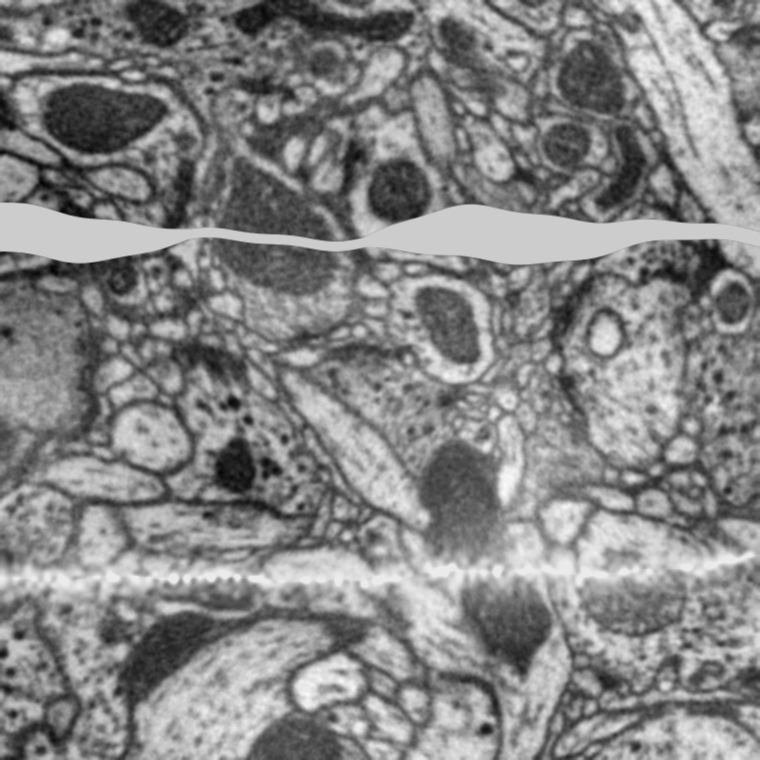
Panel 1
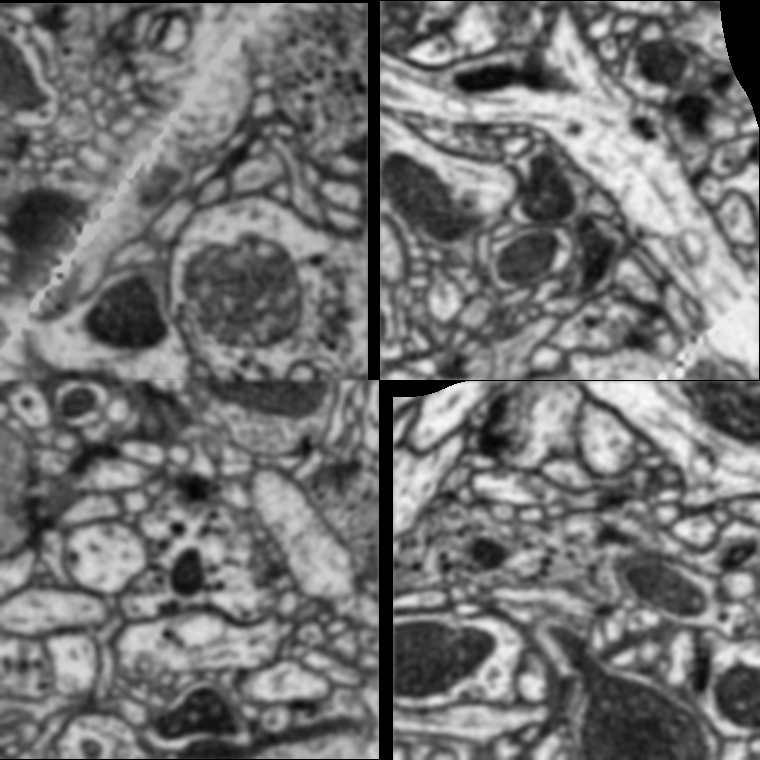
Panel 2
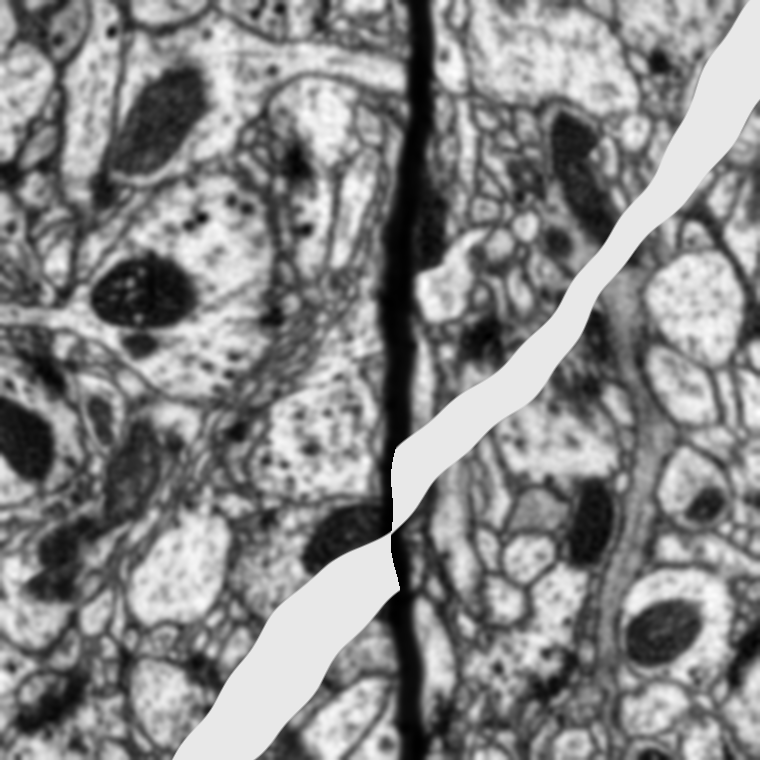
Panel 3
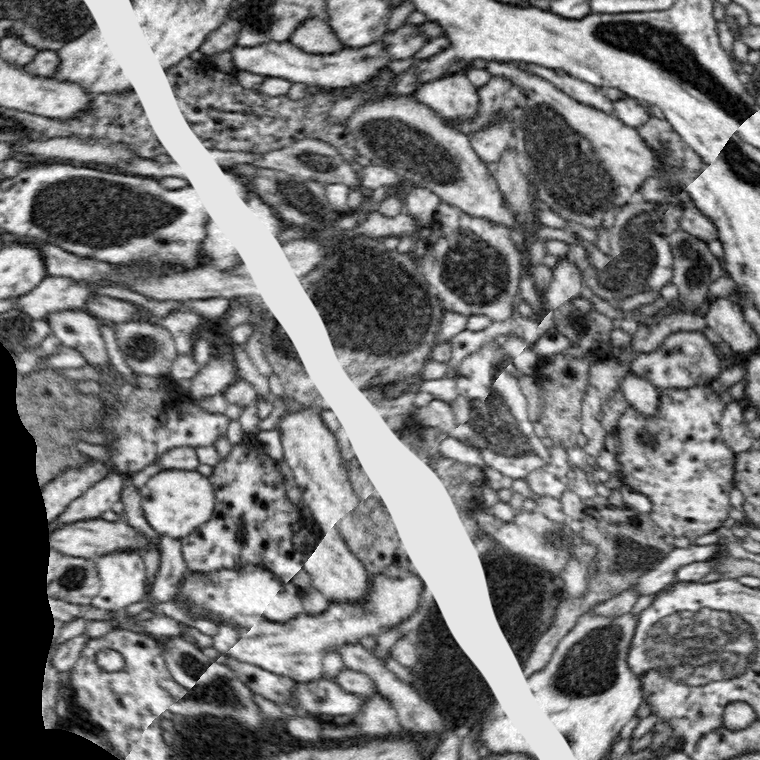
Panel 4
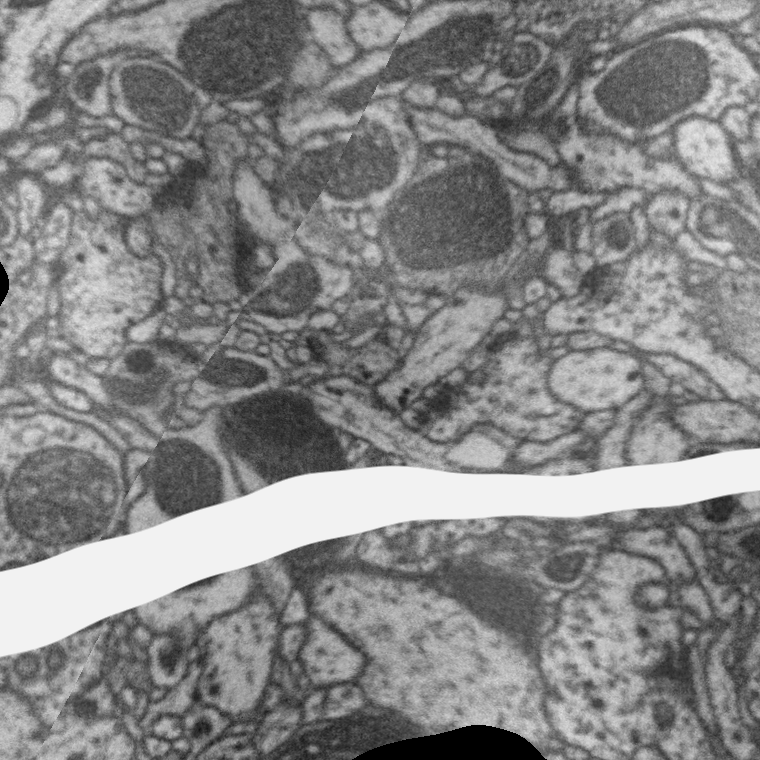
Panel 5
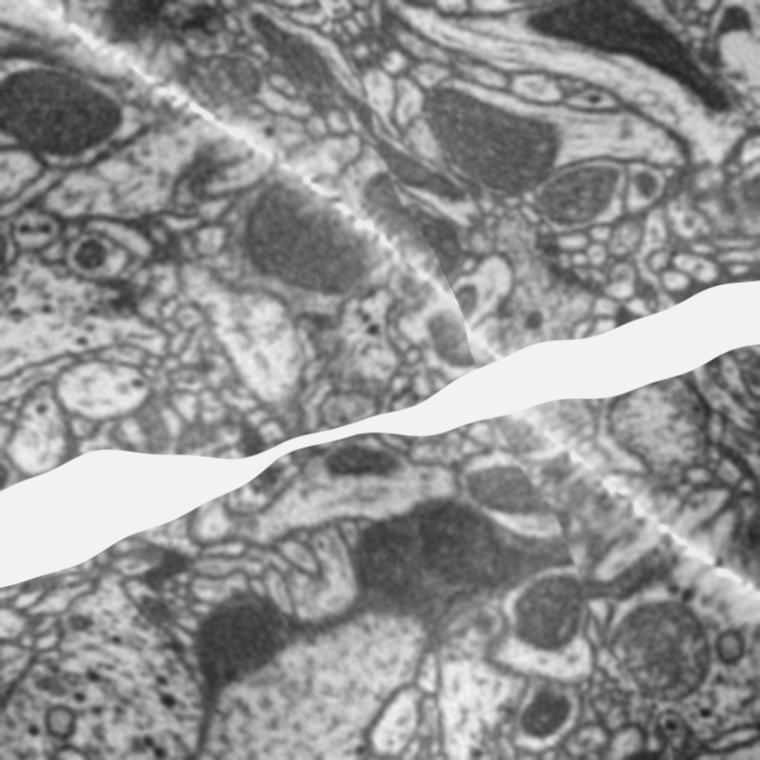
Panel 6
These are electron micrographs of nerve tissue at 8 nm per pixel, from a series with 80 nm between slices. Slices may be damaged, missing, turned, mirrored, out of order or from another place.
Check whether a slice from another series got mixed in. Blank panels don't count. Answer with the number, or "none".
3

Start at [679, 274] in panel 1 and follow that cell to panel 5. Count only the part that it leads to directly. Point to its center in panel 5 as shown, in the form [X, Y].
[108, 184]

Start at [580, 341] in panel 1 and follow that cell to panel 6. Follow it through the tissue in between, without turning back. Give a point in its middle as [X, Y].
[660, 420]

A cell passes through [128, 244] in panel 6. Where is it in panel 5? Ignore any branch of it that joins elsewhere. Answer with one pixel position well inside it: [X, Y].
[622, 201]

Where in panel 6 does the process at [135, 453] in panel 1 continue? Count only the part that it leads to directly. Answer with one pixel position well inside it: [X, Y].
[98, 391]

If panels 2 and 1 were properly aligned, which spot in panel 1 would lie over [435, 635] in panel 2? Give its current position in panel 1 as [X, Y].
[107, 95]

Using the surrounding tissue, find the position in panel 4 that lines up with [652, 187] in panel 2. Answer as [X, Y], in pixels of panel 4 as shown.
[752, 232]

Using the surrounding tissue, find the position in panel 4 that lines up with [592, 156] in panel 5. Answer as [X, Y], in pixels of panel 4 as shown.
[170, 265]

